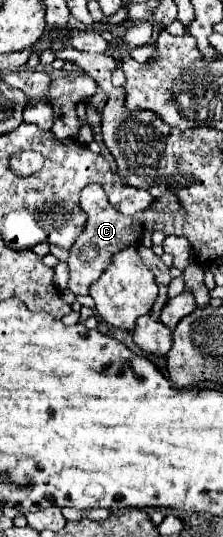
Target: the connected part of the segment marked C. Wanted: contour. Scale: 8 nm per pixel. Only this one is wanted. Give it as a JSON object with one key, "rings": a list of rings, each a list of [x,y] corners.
{"rings":[[[96,183],[84,187],[80,191],[80,209],[86,215],[86,225],[82,229],[82,233],[76,237],[76,241],[70,247],[70,259],[68,259],[68,267],[70,267],[70,279],[68,279],[68,289],[74,295],[88,295],[88,289],[94,281],[98,281],[98,277],[106,271],[106,267],[112,263],[112,257],[116,253],[120,253],[126,247],[132,247],[134,243],[140,243],[140,237],[144,233],[144,213],[140,211],[136,215],[122,215],[120,211],[116,211],[108,199],[106,193],[102,191],[102,187],[98,187]]]}

